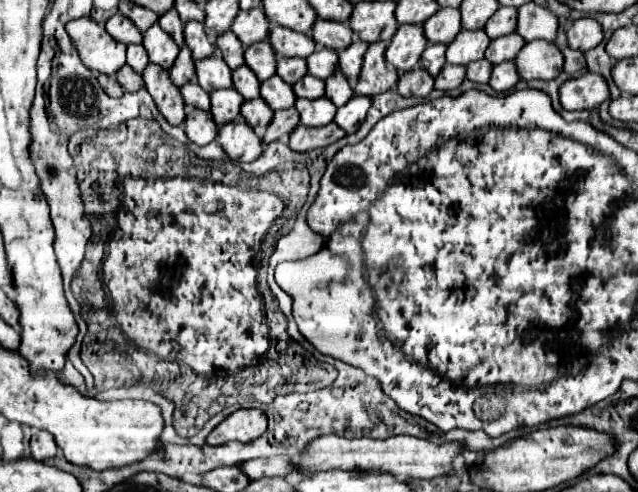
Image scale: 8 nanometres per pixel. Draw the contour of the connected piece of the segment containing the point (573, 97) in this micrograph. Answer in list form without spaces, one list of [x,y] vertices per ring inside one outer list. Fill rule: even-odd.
[[[591,72],[571,78],[559,86],[559,102],[565,110],[593,110],[607,98],[607,82]]]

